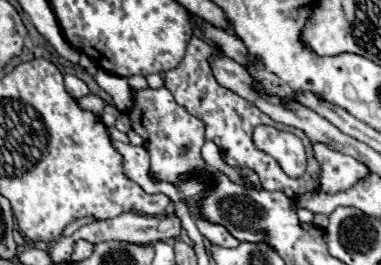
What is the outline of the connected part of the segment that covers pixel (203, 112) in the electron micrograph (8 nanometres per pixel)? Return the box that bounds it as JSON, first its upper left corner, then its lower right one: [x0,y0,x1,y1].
[164,38,320,198]

